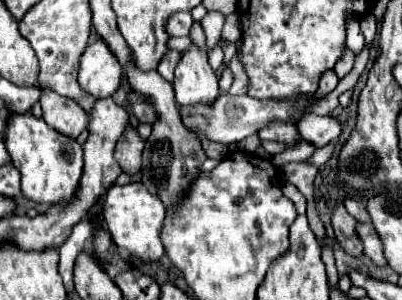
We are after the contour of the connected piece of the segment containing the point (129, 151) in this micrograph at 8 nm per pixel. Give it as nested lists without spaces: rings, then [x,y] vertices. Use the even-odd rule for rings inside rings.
[[[127,126],[121,134],[117,148],[115,148],[115,160],[121,164],[121,168],[127,174],[135,174],[141,168],[141,152],[143,152],[145,140],[137,134],[135,128]]]

